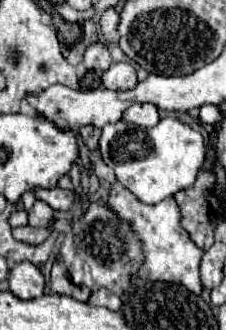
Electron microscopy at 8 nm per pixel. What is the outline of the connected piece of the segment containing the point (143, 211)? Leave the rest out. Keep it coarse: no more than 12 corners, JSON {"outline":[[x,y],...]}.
{"outline":[[114,182],[108,208],[142,242],[138,278],[202,292],[204,252],[174,196],[142,204]]}

